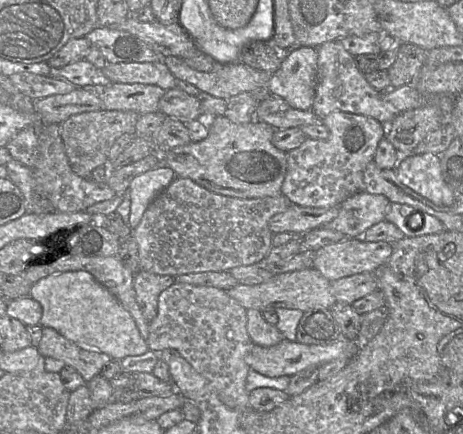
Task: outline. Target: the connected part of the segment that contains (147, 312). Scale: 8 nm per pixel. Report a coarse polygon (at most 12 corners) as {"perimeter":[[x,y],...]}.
{"perimeter":[[145,271],[134,275],[136,301],[148,323],[160,293],[173,276]]}

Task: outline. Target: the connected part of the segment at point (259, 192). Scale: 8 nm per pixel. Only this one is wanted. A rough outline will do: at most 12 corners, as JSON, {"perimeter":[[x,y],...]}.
{"perimeter":[[256,119],[206,121],[161,153],[176,177],[241,199],[282,195],[287,153]]}

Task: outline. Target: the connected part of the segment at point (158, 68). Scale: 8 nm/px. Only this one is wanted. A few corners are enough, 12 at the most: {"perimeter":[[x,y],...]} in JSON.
{"perimeter":[[163,60],[107,63],[102,71],[111,83],[176,88]]}

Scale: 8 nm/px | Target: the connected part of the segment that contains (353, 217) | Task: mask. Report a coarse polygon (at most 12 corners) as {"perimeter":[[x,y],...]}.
{"perimeter":[[363,190],[321,228],[362,238],[385,220],[390,203]]}

